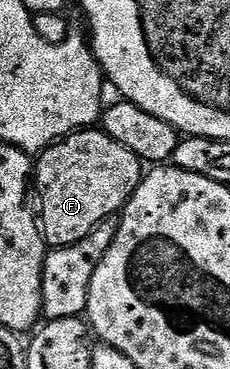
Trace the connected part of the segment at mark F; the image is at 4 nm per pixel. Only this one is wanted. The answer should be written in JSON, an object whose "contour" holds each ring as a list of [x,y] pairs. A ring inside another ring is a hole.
{"contour":[[[100,128],[82,129],[49,146],[35,161],[35,197],[41,200],[39,224],[46,246],[74,245],[83,239],[83,235],[91,235],[91,231],[103,219],[118,216],[125,204],[131,199],[133,192],[139,187],[143,176],[143,162],[136,157],[123,143],[115,143]]]}

